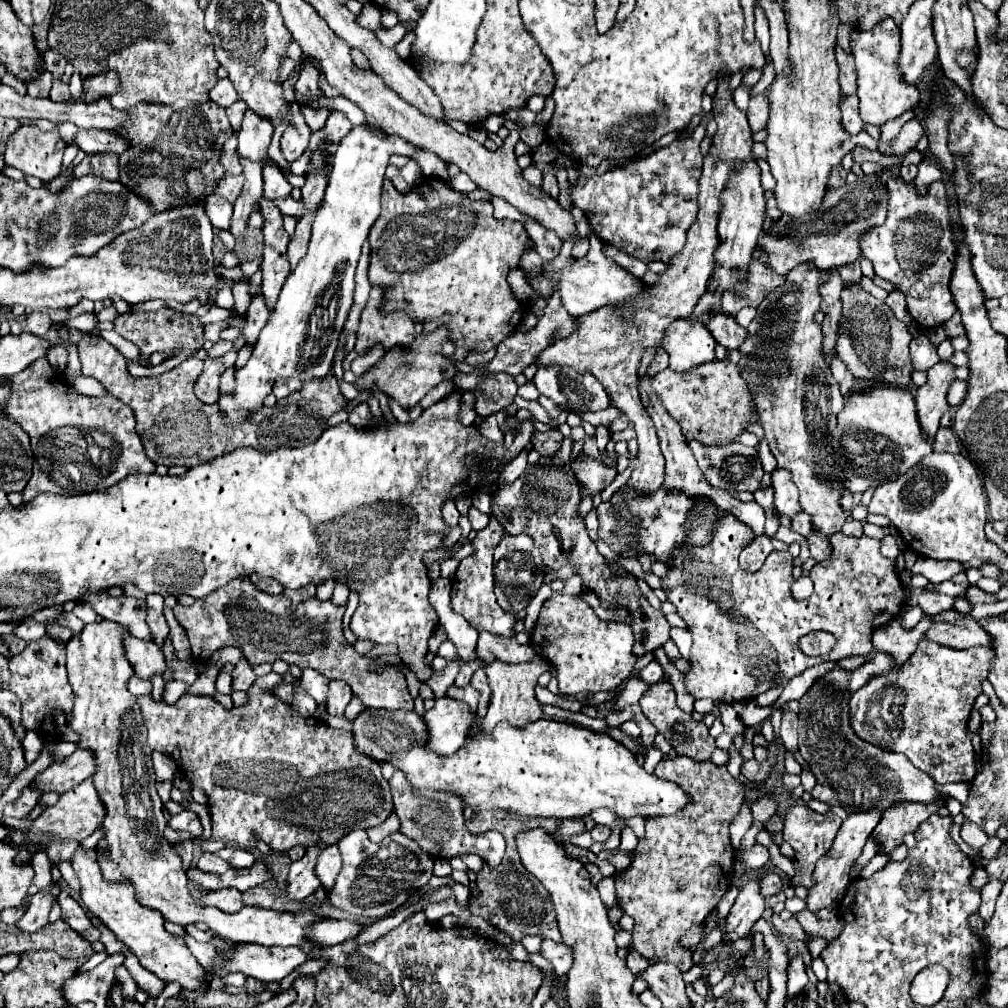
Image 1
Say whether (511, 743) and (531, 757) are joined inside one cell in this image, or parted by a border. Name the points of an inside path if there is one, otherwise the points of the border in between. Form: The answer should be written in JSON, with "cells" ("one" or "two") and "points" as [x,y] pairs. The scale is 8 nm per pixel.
{"cells":"one","points":[[521,751]]}

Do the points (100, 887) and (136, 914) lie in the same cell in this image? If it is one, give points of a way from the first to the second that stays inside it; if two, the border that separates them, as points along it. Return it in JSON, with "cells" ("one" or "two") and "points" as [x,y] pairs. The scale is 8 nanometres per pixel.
{"cells":"one","points":[[114,904]]}

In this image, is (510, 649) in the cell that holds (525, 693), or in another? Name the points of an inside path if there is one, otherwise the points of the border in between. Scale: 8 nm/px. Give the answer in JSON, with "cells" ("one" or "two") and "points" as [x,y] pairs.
{"cells":"two","points":[[484,666],[489,666],[493,661],[496,660],[508,664],[528,663],[529,661],[532,661],[536,656]]}

